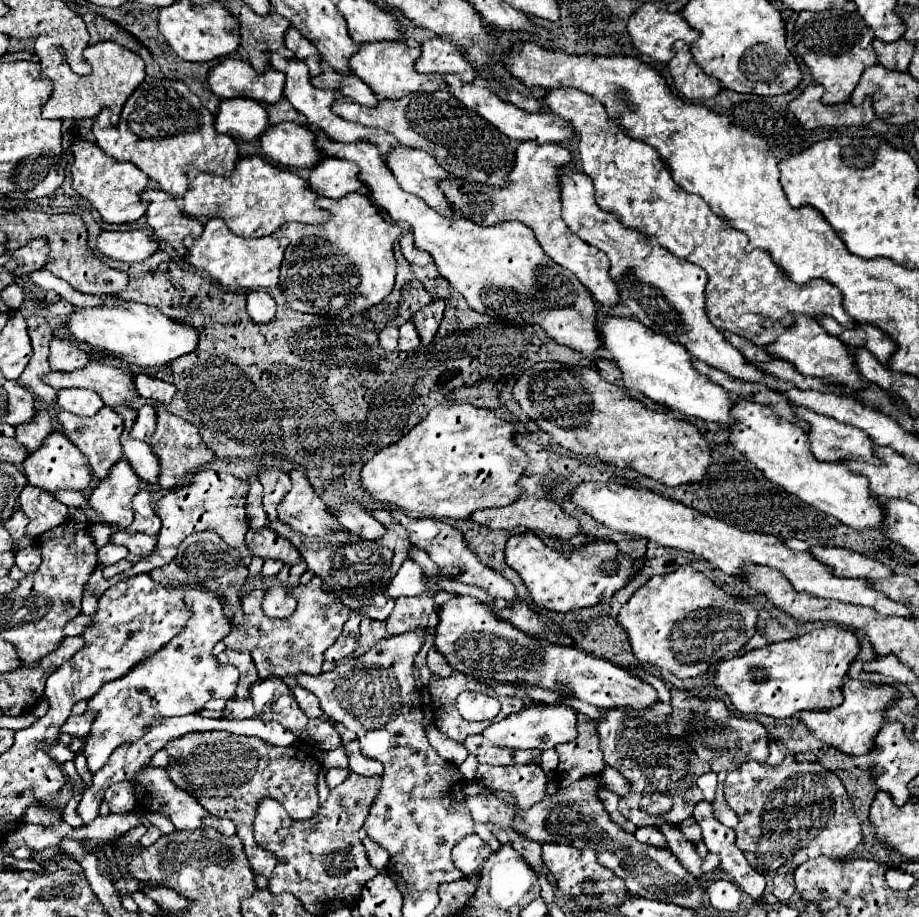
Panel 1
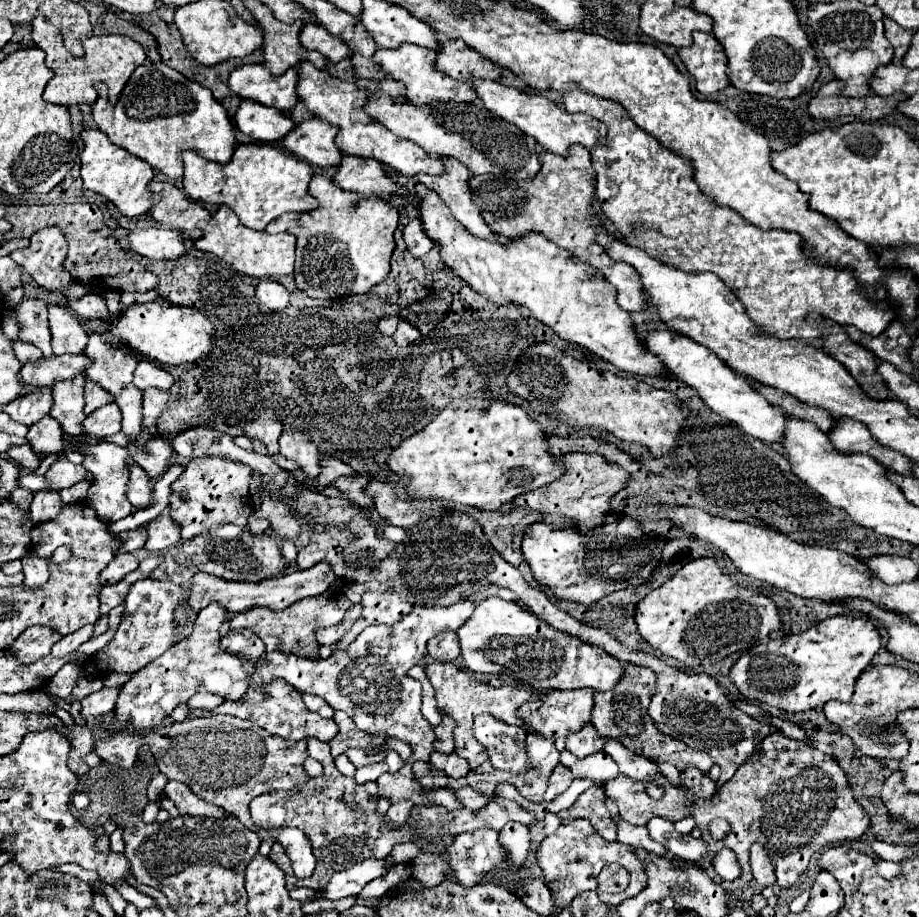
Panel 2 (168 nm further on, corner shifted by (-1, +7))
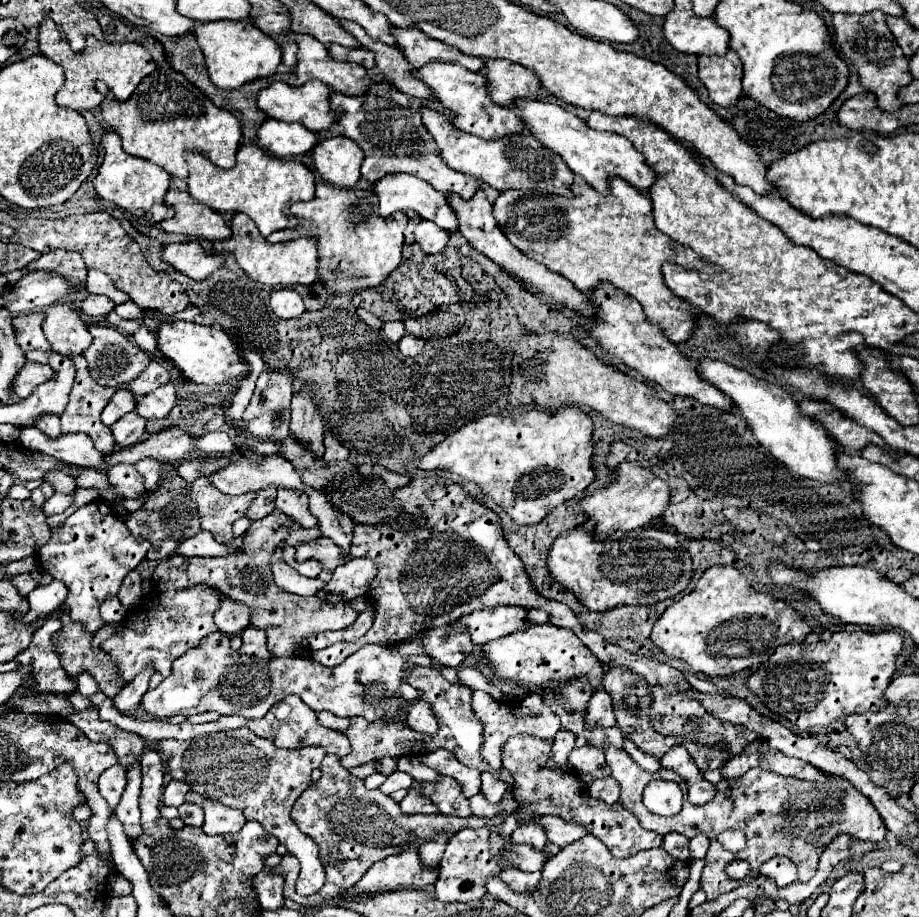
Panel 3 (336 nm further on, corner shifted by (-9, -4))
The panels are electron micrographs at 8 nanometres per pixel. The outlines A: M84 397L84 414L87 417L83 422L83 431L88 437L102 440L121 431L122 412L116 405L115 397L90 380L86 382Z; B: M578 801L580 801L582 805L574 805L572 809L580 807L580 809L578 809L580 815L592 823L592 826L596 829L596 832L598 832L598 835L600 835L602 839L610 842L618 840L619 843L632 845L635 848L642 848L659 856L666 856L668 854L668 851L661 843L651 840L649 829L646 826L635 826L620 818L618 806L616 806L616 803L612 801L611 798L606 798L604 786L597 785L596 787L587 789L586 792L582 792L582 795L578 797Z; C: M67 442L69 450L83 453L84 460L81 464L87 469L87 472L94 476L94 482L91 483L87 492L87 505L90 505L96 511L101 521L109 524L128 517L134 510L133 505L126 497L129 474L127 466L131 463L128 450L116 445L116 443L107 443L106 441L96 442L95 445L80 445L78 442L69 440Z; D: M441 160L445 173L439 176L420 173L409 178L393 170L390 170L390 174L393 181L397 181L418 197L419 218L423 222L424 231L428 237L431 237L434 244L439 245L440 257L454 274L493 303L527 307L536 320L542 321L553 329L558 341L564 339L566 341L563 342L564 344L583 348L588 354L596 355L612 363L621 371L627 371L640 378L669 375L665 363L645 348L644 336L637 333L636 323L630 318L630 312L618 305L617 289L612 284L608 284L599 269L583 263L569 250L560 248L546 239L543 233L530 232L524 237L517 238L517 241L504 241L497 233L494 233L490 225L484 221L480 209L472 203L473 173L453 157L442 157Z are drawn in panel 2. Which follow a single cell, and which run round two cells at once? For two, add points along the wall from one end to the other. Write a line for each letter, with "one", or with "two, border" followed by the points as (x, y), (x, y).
A: two, border (114, 402), (108, 402), (99, 406), (87, 416)
B: two, border (605, 797), (604, 806), (616, 823), (617, 839)
C: one
D: two, border (414, 178), (416, 182), (432, 190), (451, 214), (475, 236), (491, 241), (500, 238)

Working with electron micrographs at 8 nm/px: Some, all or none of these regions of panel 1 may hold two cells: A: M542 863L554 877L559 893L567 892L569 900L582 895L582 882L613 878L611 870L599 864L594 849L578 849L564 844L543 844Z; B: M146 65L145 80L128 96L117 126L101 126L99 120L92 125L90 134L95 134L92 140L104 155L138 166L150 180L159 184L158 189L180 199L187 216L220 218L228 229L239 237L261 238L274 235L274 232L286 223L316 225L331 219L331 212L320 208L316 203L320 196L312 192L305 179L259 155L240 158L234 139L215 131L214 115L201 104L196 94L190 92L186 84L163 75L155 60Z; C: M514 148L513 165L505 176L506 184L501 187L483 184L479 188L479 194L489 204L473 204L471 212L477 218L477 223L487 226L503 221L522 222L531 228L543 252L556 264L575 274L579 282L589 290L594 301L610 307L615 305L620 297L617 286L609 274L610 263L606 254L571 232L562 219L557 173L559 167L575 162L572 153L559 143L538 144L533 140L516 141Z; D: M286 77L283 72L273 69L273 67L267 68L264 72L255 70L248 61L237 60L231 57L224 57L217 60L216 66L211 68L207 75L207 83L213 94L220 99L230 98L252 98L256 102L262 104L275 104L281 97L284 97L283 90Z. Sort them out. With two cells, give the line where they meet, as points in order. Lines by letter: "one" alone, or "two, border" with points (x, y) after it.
A: one
B: two, border (240, 158), (227, 177), (192, 168), (186, 174), (187, 189), (180, 199)
C: one
D: one

